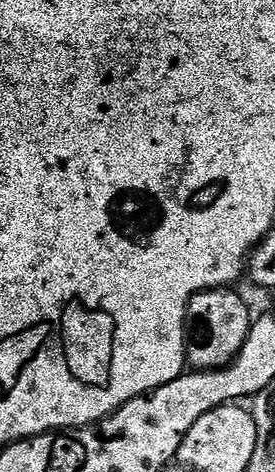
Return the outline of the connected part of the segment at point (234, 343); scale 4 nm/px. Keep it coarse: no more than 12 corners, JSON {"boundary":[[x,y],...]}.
{"boundary":[[234,287],[187,304],[185,351],[195,370],[225,368],[253,323]]}

